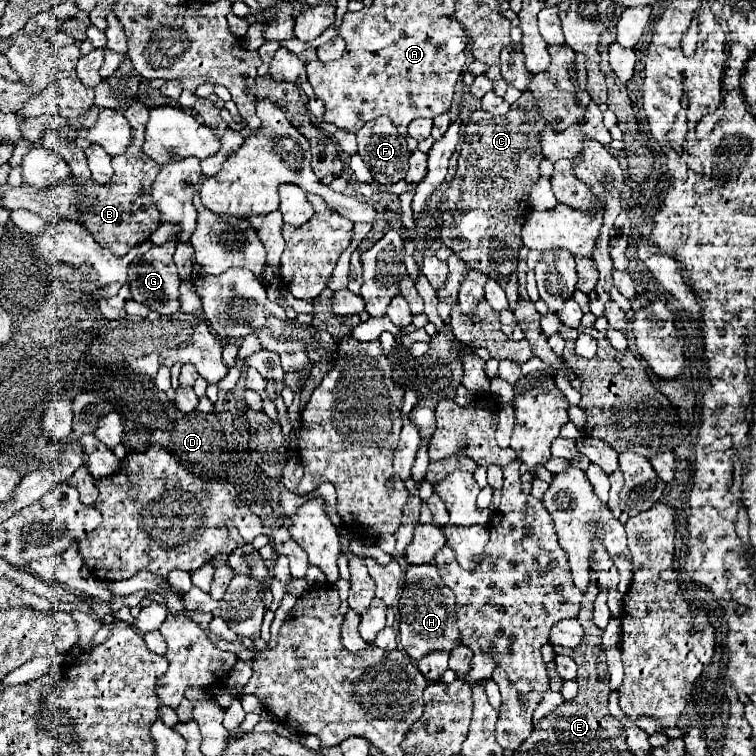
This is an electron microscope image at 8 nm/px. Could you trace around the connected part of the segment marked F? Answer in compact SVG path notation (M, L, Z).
M379 117L365 123L357 131L359 155L363 157L373 179L385 185L401 181L409 167L411 151L389 117Z

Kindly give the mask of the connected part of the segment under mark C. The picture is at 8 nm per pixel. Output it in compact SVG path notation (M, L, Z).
M525 91L521 97L519 97L519 107L517 105L511 105L511 109L505 113L505 115L501 115L501 117L493 117L493 115L489 115L487 111L473 111L471 113L471 117L469 119L465 119L465 123L463 123L463 129L461 129L461 143L459 143L459 163L457 163L457 173L455 173L455 177L451 179L451 185L449 185L449 189L445 191L445 199L441 201L441 205L439 205L439 209L441 209L441 213L443 213L443 221L441 221L441 227L439 227L439 239L447 245L447 247L451 247L453 249L453 253L457 253L457 255L463 255L461 259L465 259L471 267L475 267L475 269L479 269L479 271L483 271L485 275L489 275L491 279L495 279L501 287L503 287L503 291L507 293L507 299L509 299L509 309L515 309L515 305L519 303L519 293L517 293L517 253L519 253L519 249L523 247L523 241L521 241L521 227L523 227L523 223L525 223L525 217L527 217L527 213L529 213L529 193L531 193L531 189L533 189L533 185L535 185L535 181L539 179L539 163L541 163L541 147L539 147L539 131L545 127L547 123L545 123L545 119L537 113L537 105L535 105L535 101L533 101L533 95L531 95L531 91Z

